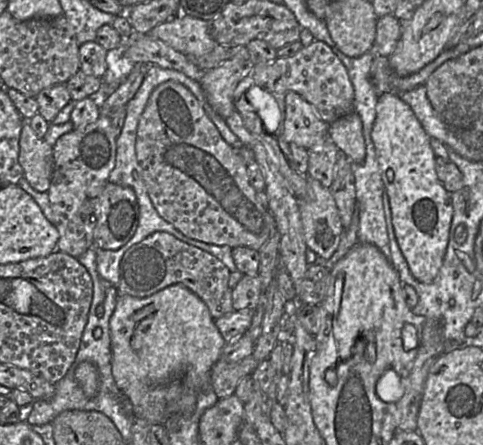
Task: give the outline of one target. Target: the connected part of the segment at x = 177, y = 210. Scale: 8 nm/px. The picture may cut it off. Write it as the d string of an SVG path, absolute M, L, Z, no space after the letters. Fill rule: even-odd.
M167 81L160 84L152 92L139 120L135 147L137 160L142 169L142 177L154 208L165 221L172 224L183 235L207 244L229 246L231 248L242 246L259 251L269 237L277 230L269 208L263 207L256 199L257 192L250 184L247 165L243 158L233 146L222 138L217 127L207 116L200 102L184 85L175 81Z

